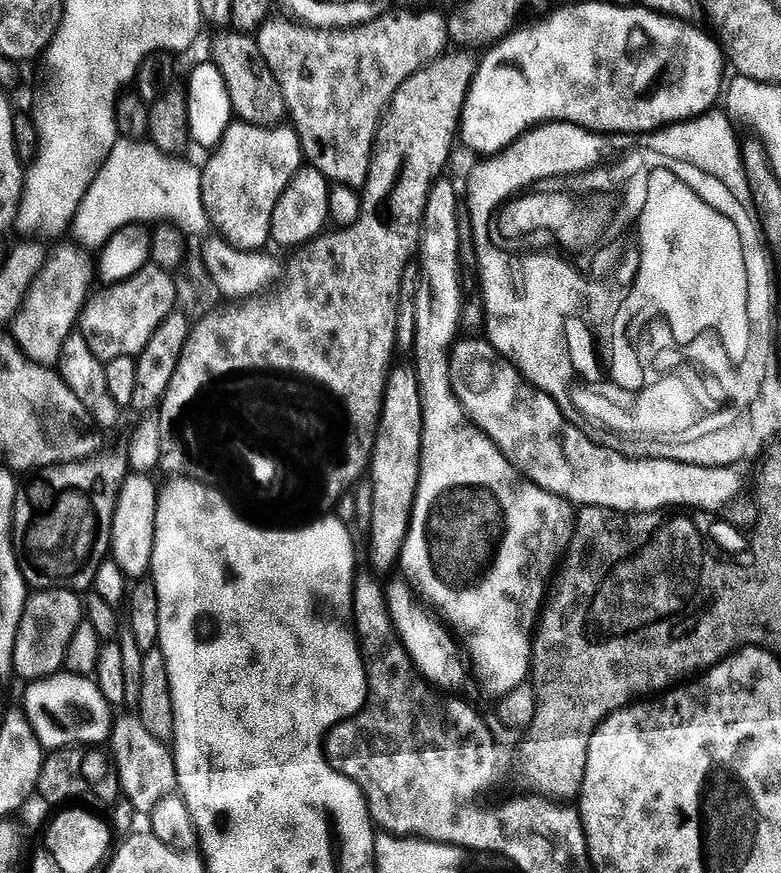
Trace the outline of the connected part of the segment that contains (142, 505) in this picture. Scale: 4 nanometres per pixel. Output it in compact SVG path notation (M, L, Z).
M148 474L125 475L120 485L120 496L116 500L116 513L110 521L112 529L111 559L115 560L129 581L139 582L152 571L154 538L156 537L156 484Z

